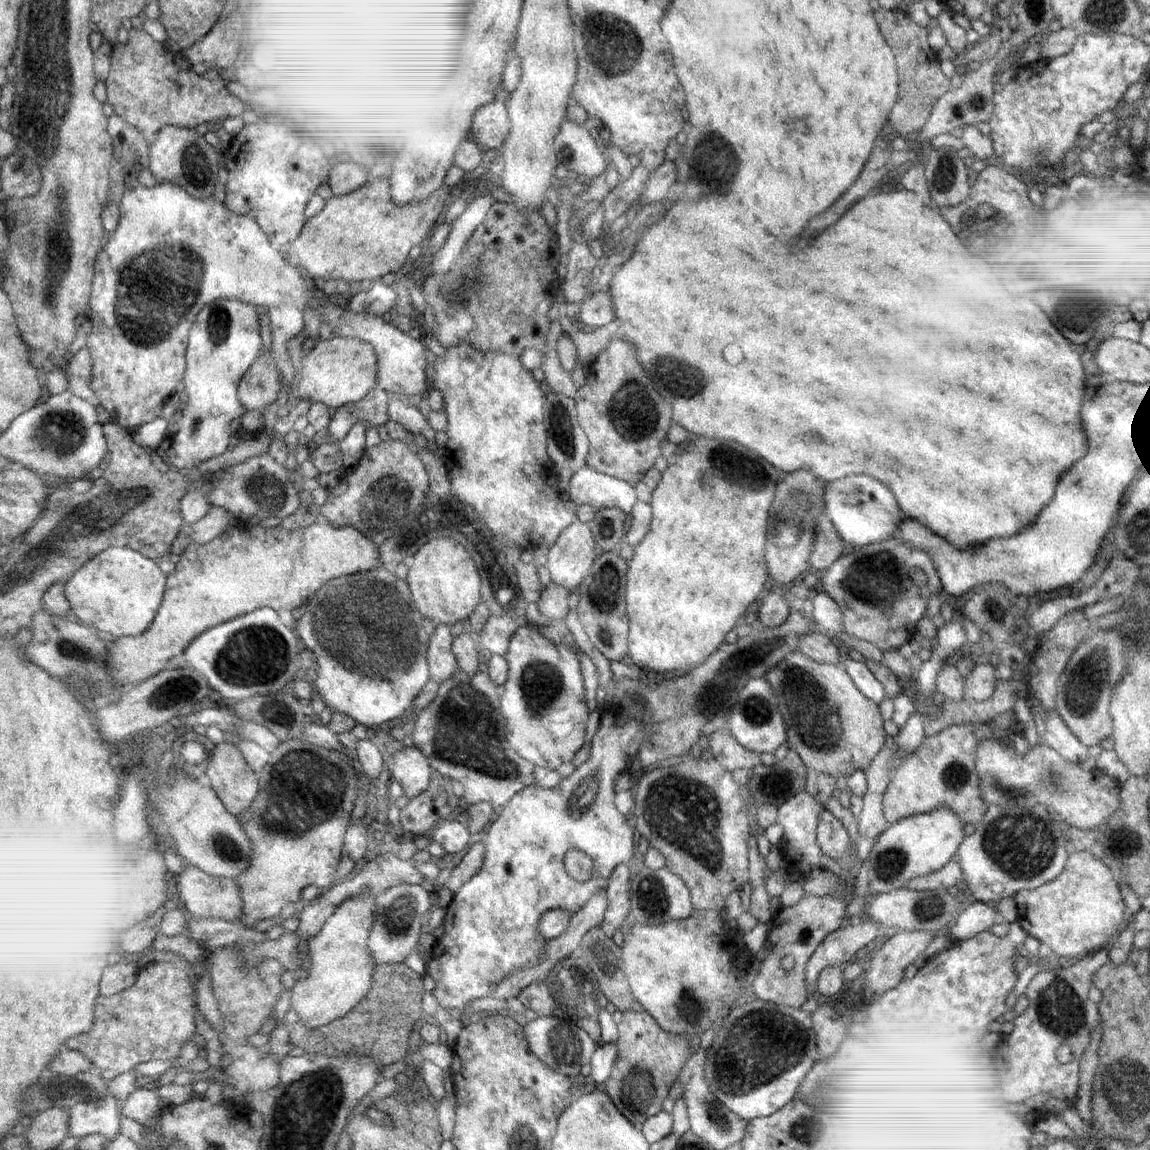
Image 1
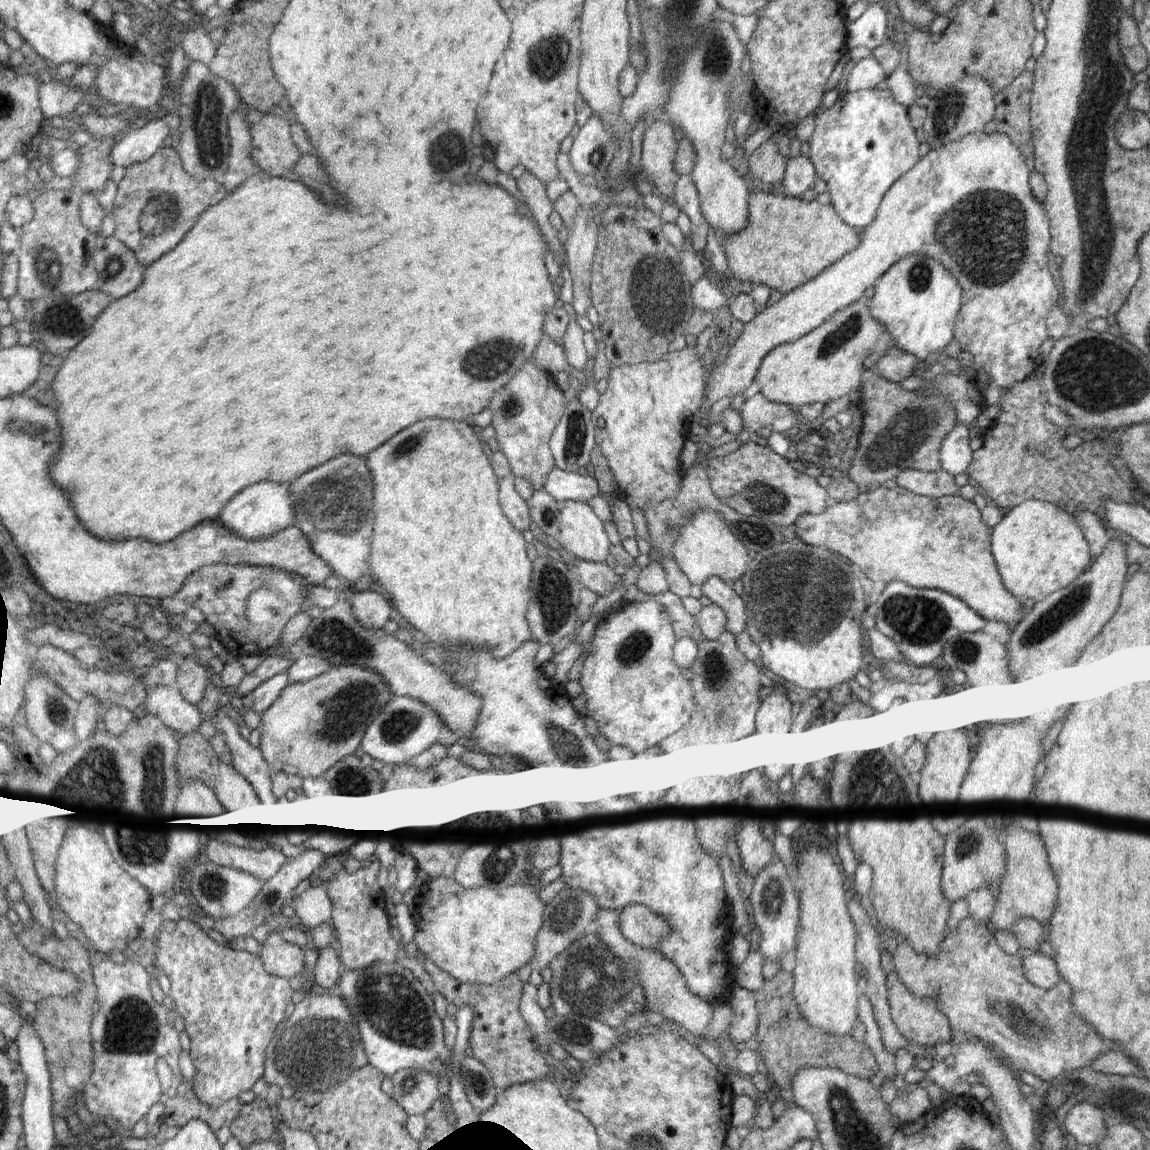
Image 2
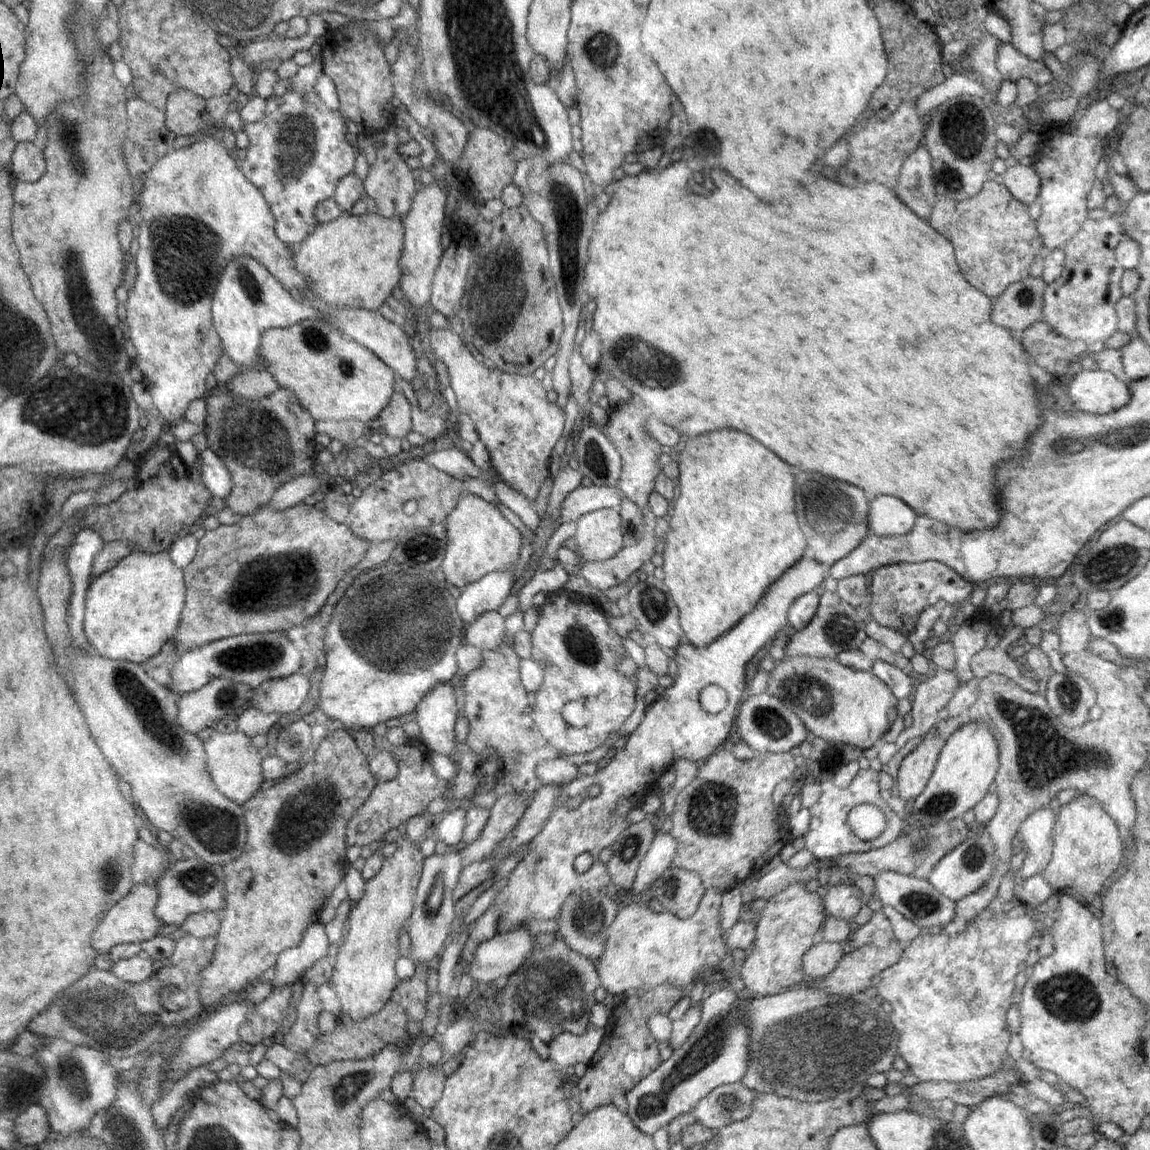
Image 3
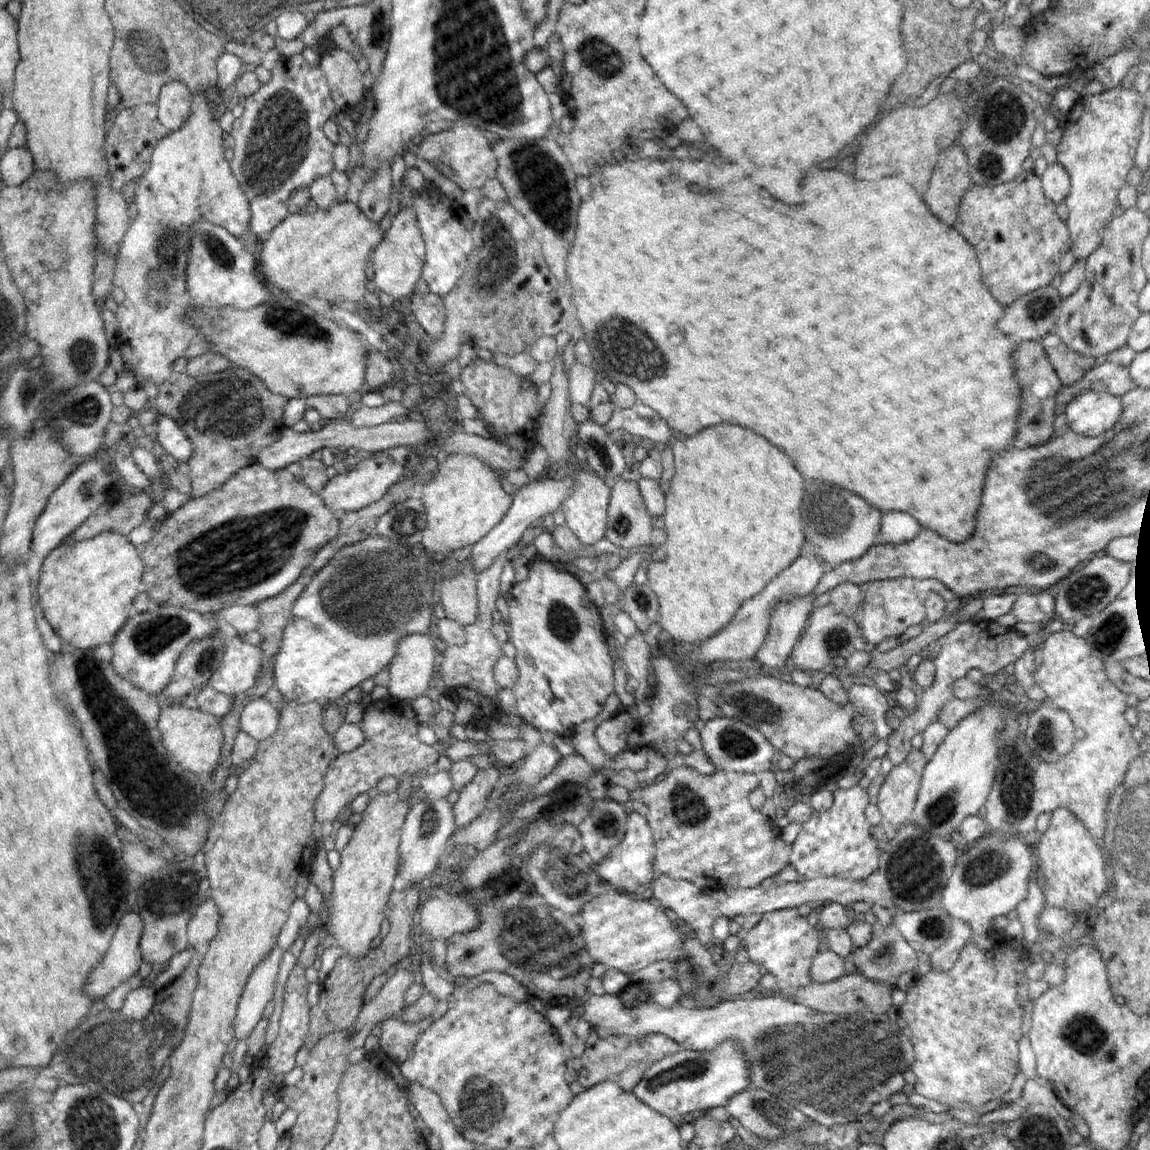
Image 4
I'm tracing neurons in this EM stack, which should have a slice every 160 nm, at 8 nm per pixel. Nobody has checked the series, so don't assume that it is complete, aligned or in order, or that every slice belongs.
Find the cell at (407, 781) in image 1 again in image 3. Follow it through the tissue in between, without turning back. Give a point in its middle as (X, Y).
(436, 714)

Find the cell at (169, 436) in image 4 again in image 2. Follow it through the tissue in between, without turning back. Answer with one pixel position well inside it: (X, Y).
(955, 452)

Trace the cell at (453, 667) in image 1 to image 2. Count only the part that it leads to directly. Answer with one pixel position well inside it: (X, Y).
(719, 593)

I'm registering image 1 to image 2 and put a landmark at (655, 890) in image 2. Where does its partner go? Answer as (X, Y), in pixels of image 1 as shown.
(526, 903)

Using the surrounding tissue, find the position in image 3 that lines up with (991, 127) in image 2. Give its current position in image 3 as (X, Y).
(171, 150)

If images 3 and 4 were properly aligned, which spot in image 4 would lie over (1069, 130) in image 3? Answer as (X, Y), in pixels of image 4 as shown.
(1105, 108)

